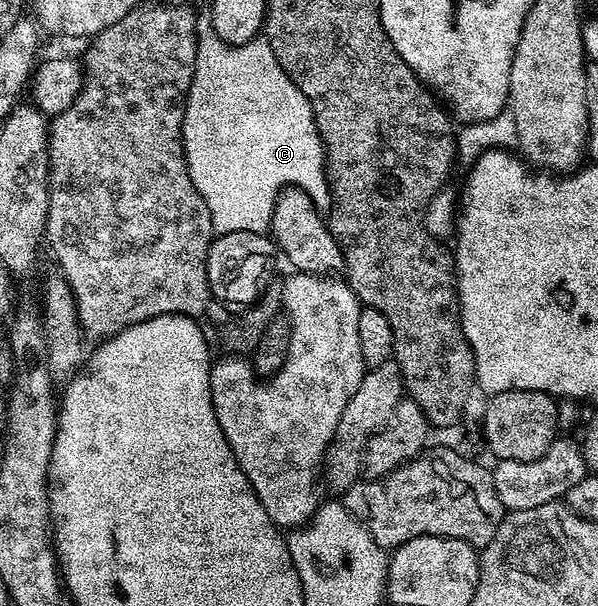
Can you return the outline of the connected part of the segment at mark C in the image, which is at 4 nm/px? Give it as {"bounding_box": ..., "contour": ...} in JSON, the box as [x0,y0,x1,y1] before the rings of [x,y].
{"bounding_box":[181,17,330,234],"contour":[[[198,17],[195,72],[185,101],[181,139],[189,175],[199,196],[203,196],[203,204],[207,204],[207,212],[211,212],[211,224],[217,234],[244,230],[265,234],[272,227],[277,199],[286,188],[301,190],[319,208],[330,205],[325,149],[315,128],[311,104],[283,72],[263,36],[242,46],[229,46],[215,32],[212,17]]]}

